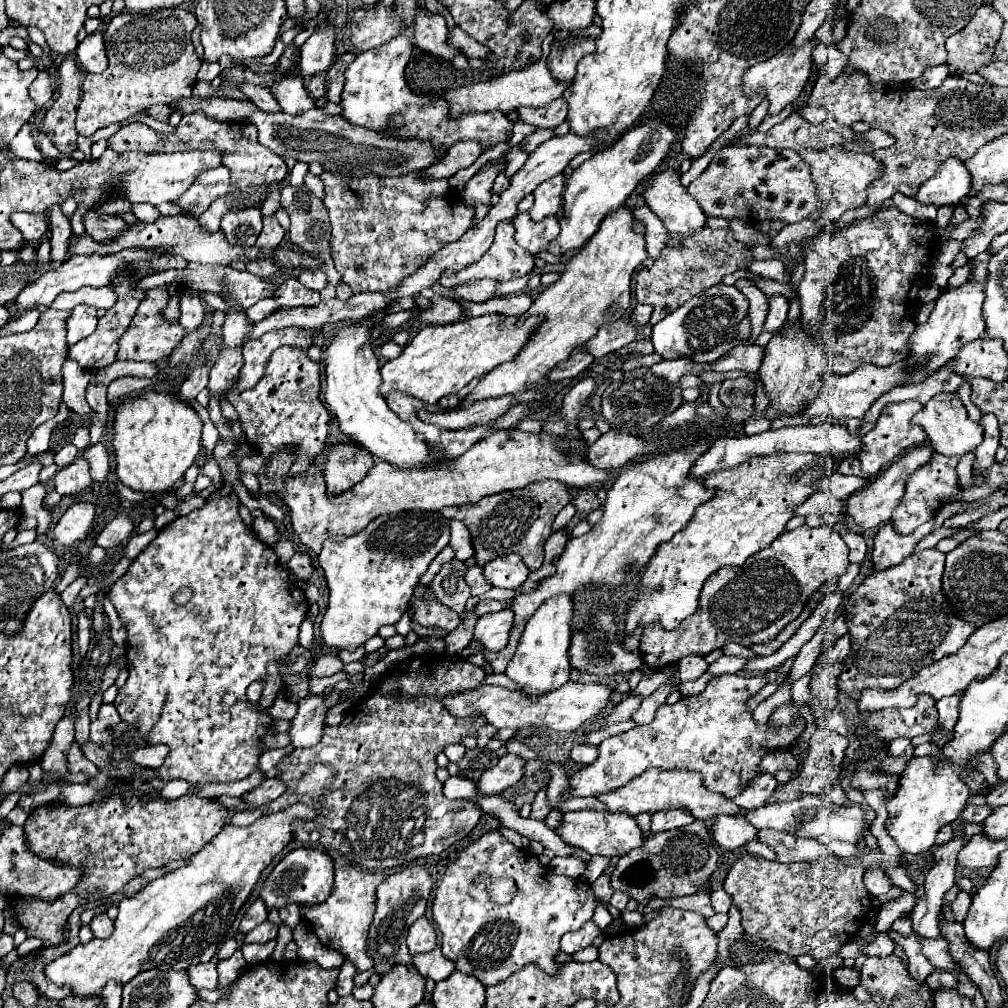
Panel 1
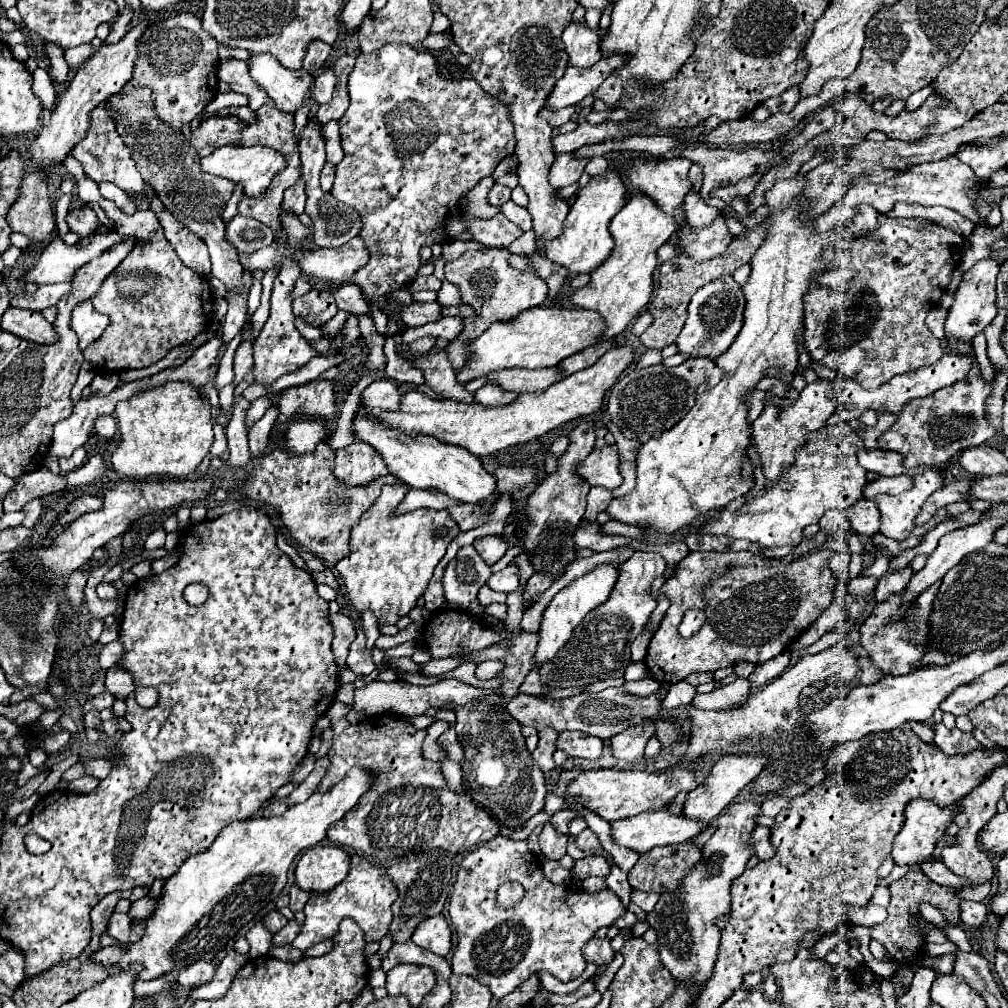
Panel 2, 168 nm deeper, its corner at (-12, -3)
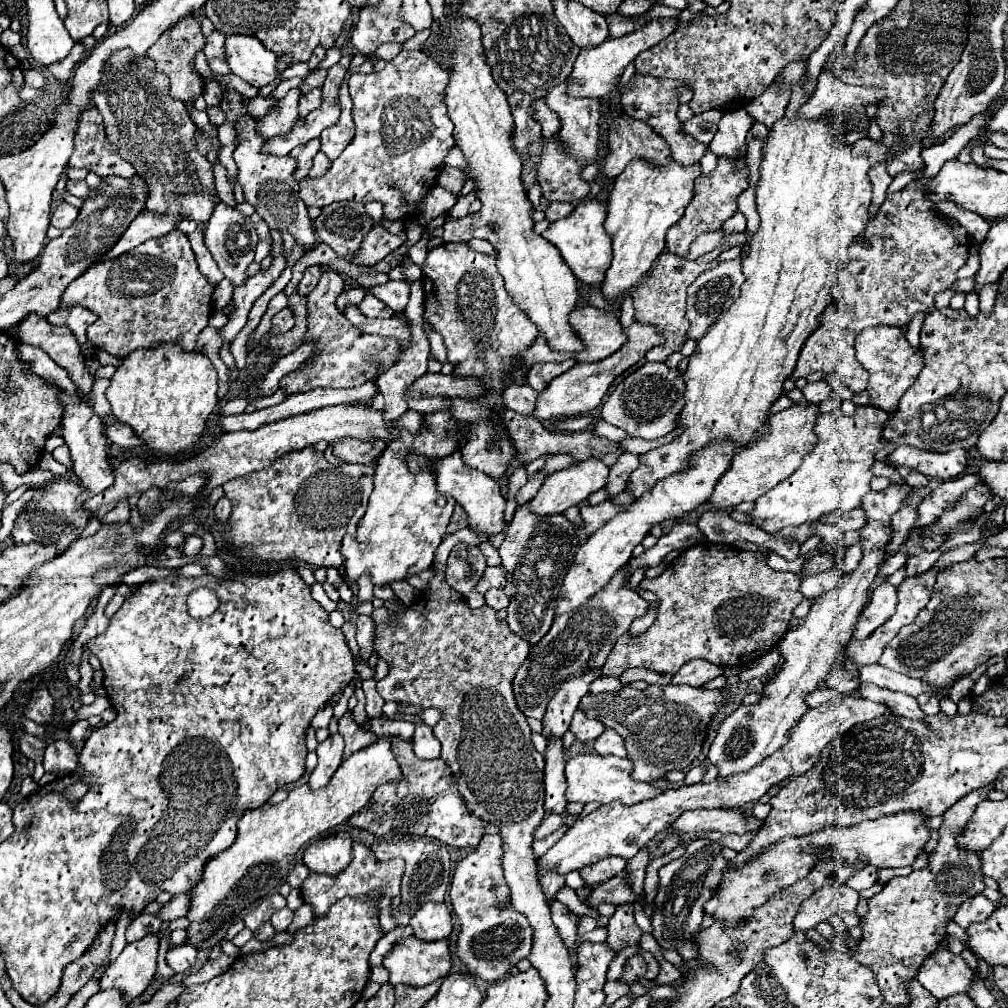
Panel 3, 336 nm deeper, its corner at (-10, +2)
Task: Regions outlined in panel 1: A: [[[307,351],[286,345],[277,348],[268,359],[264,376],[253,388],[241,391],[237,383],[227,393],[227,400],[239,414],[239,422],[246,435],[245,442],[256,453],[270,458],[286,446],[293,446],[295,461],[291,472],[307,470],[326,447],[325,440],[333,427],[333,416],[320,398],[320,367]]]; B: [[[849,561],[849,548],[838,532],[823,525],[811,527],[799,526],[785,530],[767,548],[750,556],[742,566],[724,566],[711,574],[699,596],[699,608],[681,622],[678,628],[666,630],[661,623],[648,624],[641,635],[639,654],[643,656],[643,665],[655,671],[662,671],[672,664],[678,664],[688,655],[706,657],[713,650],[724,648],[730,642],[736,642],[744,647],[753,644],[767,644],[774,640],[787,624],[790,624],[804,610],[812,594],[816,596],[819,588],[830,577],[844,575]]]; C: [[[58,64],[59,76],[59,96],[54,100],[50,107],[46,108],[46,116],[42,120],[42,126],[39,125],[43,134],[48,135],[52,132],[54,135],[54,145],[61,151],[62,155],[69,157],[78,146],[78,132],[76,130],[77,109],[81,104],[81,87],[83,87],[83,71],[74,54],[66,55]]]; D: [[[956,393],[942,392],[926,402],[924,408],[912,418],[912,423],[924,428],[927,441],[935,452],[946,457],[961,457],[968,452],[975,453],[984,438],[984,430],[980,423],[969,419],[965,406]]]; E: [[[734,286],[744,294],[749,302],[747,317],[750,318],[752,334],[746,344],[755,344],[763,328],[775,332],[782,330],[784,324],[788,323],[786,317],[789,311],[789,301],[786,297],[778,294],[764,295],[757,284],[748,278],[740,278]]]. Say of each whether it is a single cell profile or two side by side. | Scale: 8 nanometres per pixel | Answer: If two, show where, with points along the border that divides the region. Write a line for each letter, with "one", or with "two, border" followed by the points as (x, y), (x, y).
A: one
B: one
C: one
D: one
E: two, border (768, 296), (766, 299), (768, 307), (763, 323), (764, 327)

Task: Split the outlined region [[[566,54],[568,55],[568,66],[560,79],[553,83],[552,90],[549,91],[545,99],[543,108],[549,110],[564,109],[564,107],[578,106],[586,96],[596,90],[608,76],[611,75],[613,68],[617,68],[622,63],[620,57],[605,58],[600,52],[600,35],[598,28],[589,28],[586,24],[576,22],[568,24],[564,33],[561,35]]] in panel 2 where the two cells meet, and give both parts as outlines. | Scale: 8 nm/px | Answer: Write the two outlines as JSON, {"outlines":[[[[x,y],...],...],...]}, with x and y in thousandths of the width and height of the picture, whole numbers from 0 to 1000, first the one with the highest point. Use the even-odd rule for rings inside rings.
{"outlines":[[[[568,22],[563,24],[557,38],[563,55],[563,65],[583,69],[599,58],[594,48],[593,28]]],[[[599,57],[583,69],[561,66],[557,77],[549,82],[539,107],[554,109],[573,105],[573,102],[586,94],[606,74],[608,67],[612,67],[616,63],[617,58],[615,57]]]]}

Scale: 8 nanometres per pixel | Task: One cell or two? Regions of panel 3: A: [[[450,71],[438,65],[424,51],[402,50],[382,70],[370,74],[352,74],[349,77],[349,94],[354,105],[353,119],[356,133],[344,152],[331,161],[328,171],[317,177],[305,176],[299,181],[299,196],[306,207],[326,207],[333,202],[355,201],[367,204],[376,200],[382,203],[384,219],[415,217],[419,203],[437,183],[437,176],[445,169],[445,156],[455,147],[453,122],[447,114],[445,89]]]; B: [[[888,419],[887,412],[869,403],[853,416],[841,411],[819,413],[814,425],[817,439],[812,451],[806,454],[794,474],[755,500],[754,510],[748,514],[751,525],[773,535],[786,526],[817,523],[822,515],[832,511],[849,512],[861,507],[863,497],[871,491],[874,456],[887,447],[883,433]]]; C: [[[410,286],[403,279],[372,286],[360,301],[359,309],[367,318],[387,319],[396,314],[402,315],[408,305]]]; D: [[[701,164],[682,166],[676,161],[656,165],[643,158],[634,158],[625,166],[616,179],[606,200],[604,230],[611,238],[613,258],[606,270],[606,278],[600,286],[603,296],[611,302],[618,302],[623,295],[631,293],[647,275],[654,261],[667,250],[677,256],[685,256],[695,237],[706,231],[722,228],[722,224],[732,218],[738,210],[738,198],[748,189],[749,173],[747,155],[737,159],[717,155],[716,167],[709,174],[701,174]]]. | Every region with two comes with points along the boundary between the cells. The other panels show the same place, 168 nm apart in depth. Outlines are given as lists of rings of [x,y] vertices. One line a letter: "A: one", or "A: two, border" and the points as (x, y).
A: one
B: one
C: two, border (368, 293), (383, 301), (396, 313)
D: two, border (701, 174), (694, 181), (693, 198), (683, 215), (667, 230), (666, 249)

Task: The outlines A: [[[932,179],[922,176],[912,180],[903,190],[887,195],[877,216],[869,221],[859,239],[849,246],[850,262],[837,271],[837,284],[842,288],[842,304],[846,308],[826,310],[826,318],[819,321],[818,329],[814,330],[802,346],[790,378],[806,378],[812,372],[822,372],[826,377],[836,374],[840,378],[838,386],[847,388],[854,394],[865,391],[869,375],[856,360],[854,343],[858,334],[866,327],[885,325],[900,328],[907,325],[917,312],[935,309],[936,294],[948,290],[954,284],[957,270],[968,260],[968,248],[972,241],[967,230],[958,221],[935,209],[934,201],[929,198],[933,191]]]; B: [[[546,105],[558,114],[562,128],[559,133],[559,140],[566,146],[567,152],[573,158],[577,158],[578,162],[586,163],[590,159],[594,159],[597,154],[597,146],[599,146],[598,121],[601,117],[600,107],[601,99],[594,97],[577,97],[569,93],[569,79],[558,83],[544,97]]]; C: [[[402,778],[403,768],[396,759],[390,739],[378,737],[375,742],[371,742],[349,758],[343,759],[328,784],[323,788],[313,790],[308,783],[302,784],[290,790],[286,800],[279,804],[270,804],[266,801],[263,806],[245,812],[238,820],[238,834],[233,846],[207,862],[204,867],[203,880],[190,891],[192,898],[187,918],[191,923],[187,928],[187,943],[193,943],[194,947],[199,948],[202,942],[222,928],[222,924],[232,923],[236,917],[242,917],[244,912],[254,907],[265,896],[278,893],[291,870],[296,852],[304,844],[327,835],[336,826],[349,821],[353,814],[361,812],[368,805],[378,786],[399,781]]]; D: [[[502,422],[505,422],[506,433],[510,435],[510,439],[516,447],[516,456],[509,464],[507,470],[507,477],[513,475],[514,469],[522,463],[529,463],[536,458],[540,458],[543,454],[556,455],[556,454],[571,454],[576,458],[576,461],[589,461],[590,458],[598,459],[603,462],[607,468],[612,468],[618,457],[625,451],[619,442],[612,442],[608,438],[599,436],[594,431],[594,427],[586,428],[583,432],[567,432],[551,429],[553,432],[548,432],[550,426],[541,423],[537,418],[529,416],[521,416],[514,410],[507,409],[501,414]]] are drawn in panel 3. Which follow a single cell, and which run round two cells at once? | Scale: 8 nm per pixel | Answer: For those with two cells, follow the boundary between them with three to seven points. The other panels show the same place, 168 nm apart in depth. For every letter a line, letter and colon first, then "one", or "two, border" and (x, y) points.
A: one
B: one
C: one
D: one

